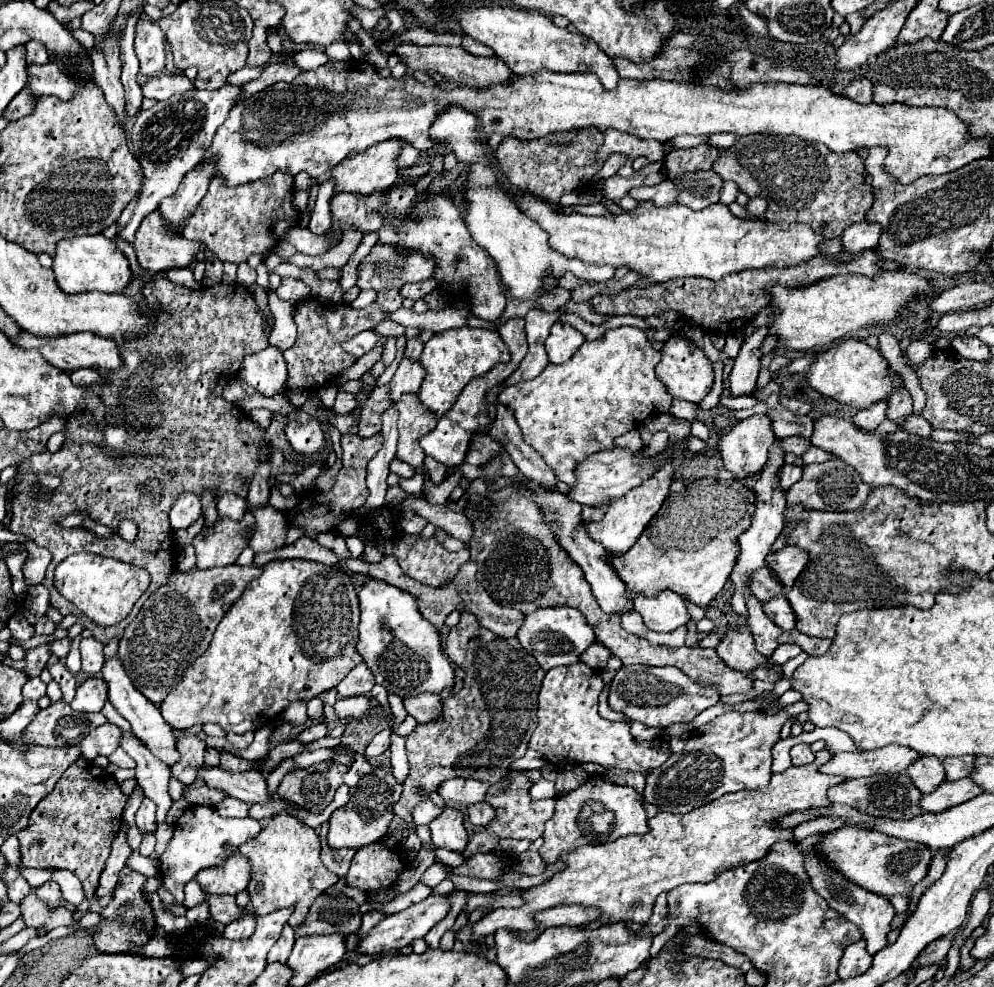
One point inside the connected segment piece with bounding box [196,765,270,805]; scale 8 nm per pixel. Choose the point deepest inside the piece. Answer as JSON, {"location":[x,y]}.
{"location":[250,787]}

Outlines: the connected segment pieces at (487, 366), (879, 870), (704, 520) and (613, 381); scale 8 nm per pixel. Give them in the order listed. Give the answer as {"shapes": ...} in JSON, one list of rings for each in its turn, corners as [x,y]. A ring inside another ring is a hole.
{"shapes":[[[[458,327],[436,333],[424,347],[422,365],[426,367],[426,379],[420,387],[420,401],[426,409],[442,417],[462,393],[462,389],[474,379],[486,375],[494,365],[508,363],[510,351],[504,345],[502,337],[492,329],[472,329],[472,327]]],[[[842,827],[826,833],[822,843],[818,845],[818,851],[826,855],[828,863],[834,865],[834,869],[840,869],[840,873],[850,877],[850,881],[862,885],[864,889],[872,889],[872,893],[882,893],[886,899],[890,899],[896,913],[904,913],[908,909],[910,893],[914,885],[920,879],[924,879],[928,863],[932,859],[932,853],[926,845],[918,845],[914,841],[904,841],[888,837],[880,831],[858,829],[858,827]]],[[[702,477],[690,485],[686,485],[682,491],[672,491],[660,511],[652,517],[652,521],[642,531],[642,537],[622,555],[608,555],[608,563],[618,573],[618,577],[624,581],[624,585],[644,597],[656,597],[660,591],[674,591],[682,599],[688,599],[690,603],[696,603],[700,607],[706,607],[718,591],[726,585],[732,567],[738,559],[738,535],[750,527],[750,517],[754,513],[754,491],[742,485],[734,479],[714,479],[714,477]]],[[[618,327],[606,331],[596,341],[586,341],[566,363],[548,363],[546,369],[530,379],[506,387],[498,395],[498,403],[514,411],[516,423],[522,429],[524,441],[534,447],[542,459],[552,467],[560,481],[574,481],[574,467],[580,465],[588,455],[612,449],[612,441],[618,435],[628,433],[638,427],[650,415],[666,413],[670,409],[672,397],[666,393],[662,381],[658,381],[654,367],[660,361],[660,351],[652,347],[646,333],[636,327]]]]}

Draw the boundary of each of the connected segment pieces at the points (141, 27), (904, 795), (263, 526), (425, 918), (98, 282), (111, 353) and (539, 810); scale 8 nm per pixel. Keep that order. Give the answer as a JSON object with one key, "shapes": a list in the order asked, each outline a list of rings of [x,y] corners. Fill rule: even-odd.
{"shapes":[[[[138,21],[138,33],[136,33],[136,55],[140,59],[140,73],[154,77],[164,71],[164,39],[166,35],[162,29],[158,29],[152,21]]],[[[904,773],[892,775],[892,787],[890,787],[890,775],[872,775],[872,777],[864,777],[864,779],[846,779],[842,785],[836,785],[828,793],[828,799],[832,803],[848,805],[848,807],[852,807],[860,813],[872,815],[872,817],[902,819],[902,821],[928,813],[920,807],[920,797],[922,797],[922,793],[916,789],[912,779]]],[[[266,505],[266,507],[256,507],[248,509],[254,519],[256,519],[256,533],[250,539],[250,547],[254,553],[260,551],[276,551],[284,547],[284,537],[288,531],[284,513]]],[[[430,895],[426,897],[424,901],[420,903],[414,903],[410,905],[408,909],[400,911],[400,913],[394,913],[394,915],[388,915],[384,917],[370,933],[366,935],[360,935],[360,941],[358,941],[358,947],[354,949],[356,953],[366,953],[366,955],[376,955],[376,953],[382,953],[382,951],[388,951],[388,949],[400,949],[404,945],[410,945],[414,939],[418,937],[424,937],[438,921],[442,921],[448,911],[450,911],[450,901],[446,901],[448,895]]],[[[88,235],[88,237],[72,237],[58,241],[56,255],[52,257],[52,271],[56,285],[72,295],[82,291],[102,291],[102,293],[122,293],[124,287],[132,279],[130,263],[126,255],[116,247],[114,241],[106,239],[104,235]]],[[[22,331],[18,335],[18,339],[14,341],[14,345],[22,347],[22,349],[38,349],[50,365],[64,369],[64,371],[74,371],[74,369],[92,367],[92,365],[98,365],[104,369],[118,369],[118,365],[120,365],[116,341],[98,337],[94,333],[72,333],[68,337],[34,337],[32,333]]],[[[526,769],[512,771],[512,775],[506,781],[498,781],[488,787],[486,803],[492,805],[492,809],[496,811],[496,817],[488,825],[484,825],[484,831],[474,833],[474,837],[468,841],[468,845],[462,851],[462,855],[466,859],[470,859],[478,853],[494,853],[500,839],[530,839],[530,841],[534,841],[534,839],[542,837],[544,823],[554,817],[556,801],[554,799],[534,801],[528,793],[530,787],[532,787],[532,781],[526,777]]]]}

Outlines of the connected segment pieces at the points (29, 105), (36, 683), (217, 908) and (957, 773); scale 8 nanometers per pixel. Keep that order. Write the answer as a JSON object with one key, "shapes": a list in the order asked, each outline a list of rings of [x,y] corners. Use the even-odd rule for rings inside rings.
{"shapes":[[[[22,89],[22,93],[18,93],[18,97],[14,97],[14,101],[10,101],[10,105],[6,107],[6,113],[2,113],[2,117],[6,117],[8,121],[18,121],[20,117],[26,117],[28,113],[32,113],[34,109],[34,97],[30,95],[28,89]]],[[[30,677],[28,683],[24,685],[24,699],[38,701],[44,695],[46,695],[46,683],[42,683],[40,677]]],[[[210,895],[206,901],[208,901],[208,905],[210,905],[210,915],[212,915],[216,921],[224,923],[224,925],[230,925],[232,921],[240,919],[240,917],[246,915],[246,913],[248,913],[248,915],[254,915],[252,905],[240,909],[240,907],[236,905],[236,899],[230,897],[230,895],[222,895],[222,897]]],[[[962,755],[962,757],[948,757],[944,759],[944,769],[946,769],[946,779],[948,781],[958,781],[964,777],[970,777],[974,771],[974,755]]]]}

